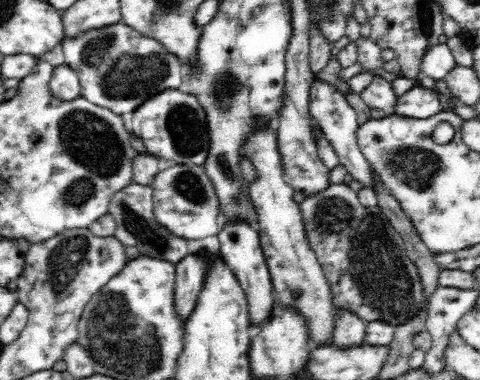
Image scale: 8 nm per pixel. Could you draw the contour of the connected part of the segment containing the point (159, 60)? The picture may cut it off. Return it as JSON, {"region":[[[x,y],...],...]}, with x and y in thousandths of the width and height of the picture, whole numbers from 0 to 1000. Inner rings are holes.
{"region":[[[256,55],[208,74],[177,79],[173,87],[133,97],[127,111],[135,168],[163,195],[169,253],[202,279],[233,289],[240,300],[275,297],[308,258],[350,237],[367,237],[377,221],[379,166],[365,147],[350,142],[344,126],[319,100],[304,100]]]}

